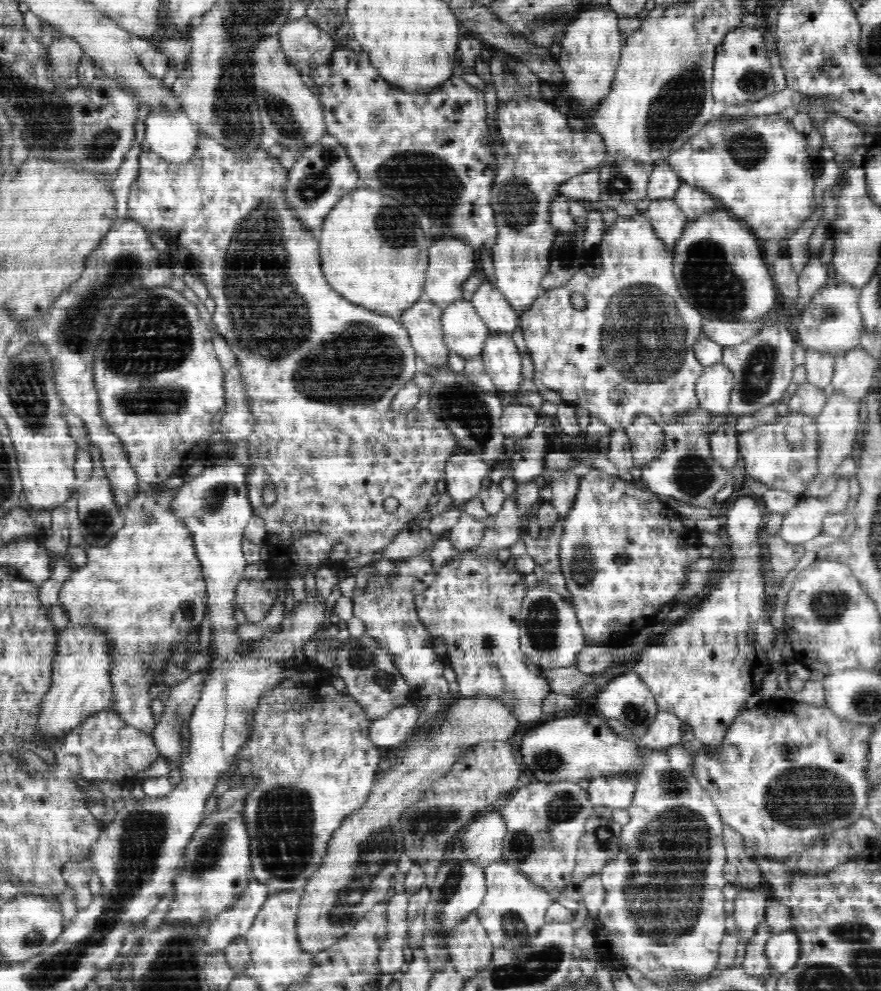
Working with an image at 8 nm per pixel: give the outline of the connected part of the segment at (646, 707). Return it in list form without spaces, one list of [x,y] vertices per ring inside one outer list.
[[[636,672],[623,673],[600,689],[597,706],[603,718],[620,720],[636,738],[642,738],[659,707],[651,690]]]

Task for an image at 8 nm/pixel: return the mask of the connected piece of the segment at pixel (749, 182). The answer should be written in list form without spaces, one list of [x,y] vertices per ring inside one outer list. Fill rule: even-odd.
[[[778,113],[764,116],[714,117],[696,136],[678,148],[666,162],[682,183],[706,190],[707,194],[720,198],[730,215],[739,219],[762,240],[789,239],[800,224],[813,215],[815,202],[814,184],[821,176],[826,155],[812,149],[806,135],[798,132],[791,121]]]

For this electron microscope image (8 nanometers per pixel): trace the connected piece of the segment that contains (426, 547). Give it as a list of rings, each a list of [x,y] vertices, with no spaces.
[[[418,520],[410,528],[399,532],[388,546],[374,554],[380,560],[404,560],[428,553],[436,540],[437,536],[422,526]]]

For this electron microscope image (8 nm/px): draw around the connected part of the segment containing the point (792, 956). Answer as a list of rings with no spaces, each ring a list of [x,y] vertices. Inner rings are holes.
[[[790,930],[782,934],[774,934],[770,944],[766,946],[766,956],[770,960],[770,968],[780,974],[794,968],[800,956],[798,936],[794,936],[794,932]]]

